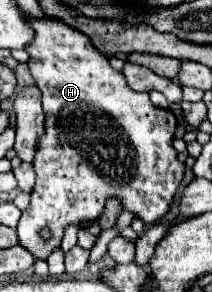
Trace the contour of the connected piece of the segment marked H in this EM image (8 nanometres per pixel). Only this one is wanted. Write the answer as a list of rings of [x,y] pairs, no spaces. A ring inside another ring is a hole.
[[[26,17],[34,29],[34,39],[26,47],[30,59],[28,69],[42,91],[42,107],[46,113],[46,135],[36,151],[34,171],[36,185],[32,189],[30,207],[22,211],[18,221],[18,239],[36,259],[46,259],[62,241],[66,225],[78,225],[82,219],[98,219],[102,215],[108,197],[118,197],[124,209],[136,213],[144,223],[152,225],[166,215],[170,201],[184,177],[184,163],[178,163],[172,147],[178,119],[170,109],[154,107],[148,93],[136,93],[126,85],[120,71],[112,69],[108,59],[96,51],[96,47],[80,31],[64,25],[64,21],[50,17]],[[42,229],[50,229],[50,237],[44,239]]]

